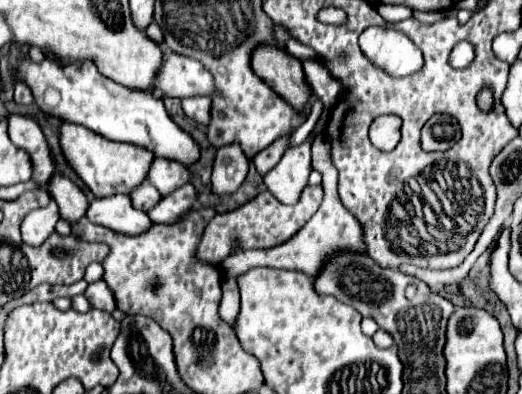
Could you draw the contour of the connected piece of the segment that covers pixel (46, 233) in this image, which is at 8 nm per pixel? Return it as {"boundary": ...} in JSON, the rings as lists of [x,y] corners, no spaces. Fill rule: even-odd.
{"boundary":[[[51,199],[51,203],[47,207],[35,209],[23,219],[23,223],[21,223],[21,239],[23,239],[23,243],[31,245],[31,247],[43,245],[51,237],[51,233],[55,231],[57,221],[59,221],[57,203]]]}

